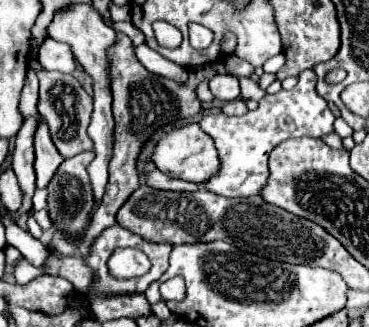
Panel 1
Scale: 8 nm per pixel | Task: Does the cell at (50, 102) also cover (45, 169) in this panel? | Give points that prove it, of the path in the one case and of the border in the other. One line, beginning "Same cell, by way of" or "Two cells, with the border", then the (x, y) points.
Two cells, with the border (42, 119), (45, 119), (45, 122), (47, 122), (51, 138), (64, 159)

